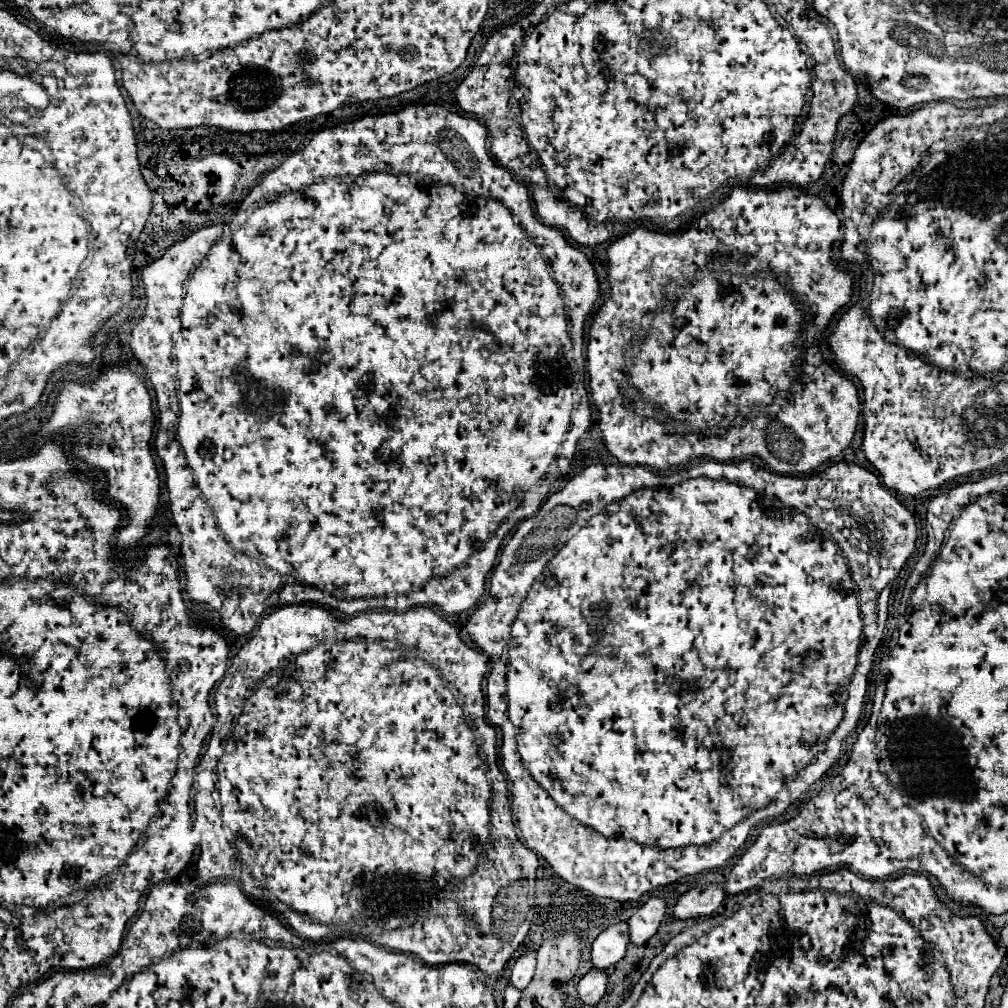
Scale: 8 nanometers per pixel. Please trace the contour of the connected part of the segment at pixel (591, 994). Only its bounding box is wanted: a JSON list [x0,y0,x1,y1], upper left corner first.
[578,969,608,1005]

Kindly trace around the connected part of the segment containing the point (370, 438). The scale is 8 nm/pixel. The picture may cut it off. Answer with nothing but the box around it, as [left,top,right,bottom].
[130,105,600,635]

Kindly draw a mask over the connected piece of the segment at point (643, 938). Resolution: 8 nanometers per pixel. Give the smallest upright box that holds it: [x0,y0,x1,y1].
[628,897,668,945]

